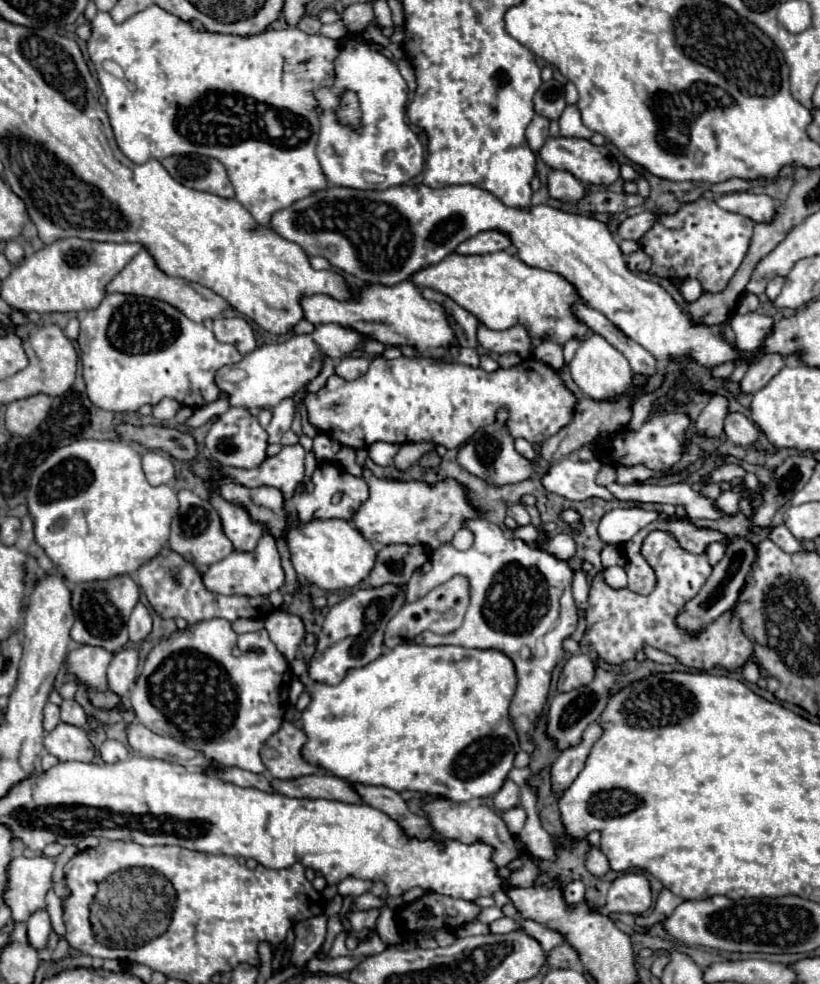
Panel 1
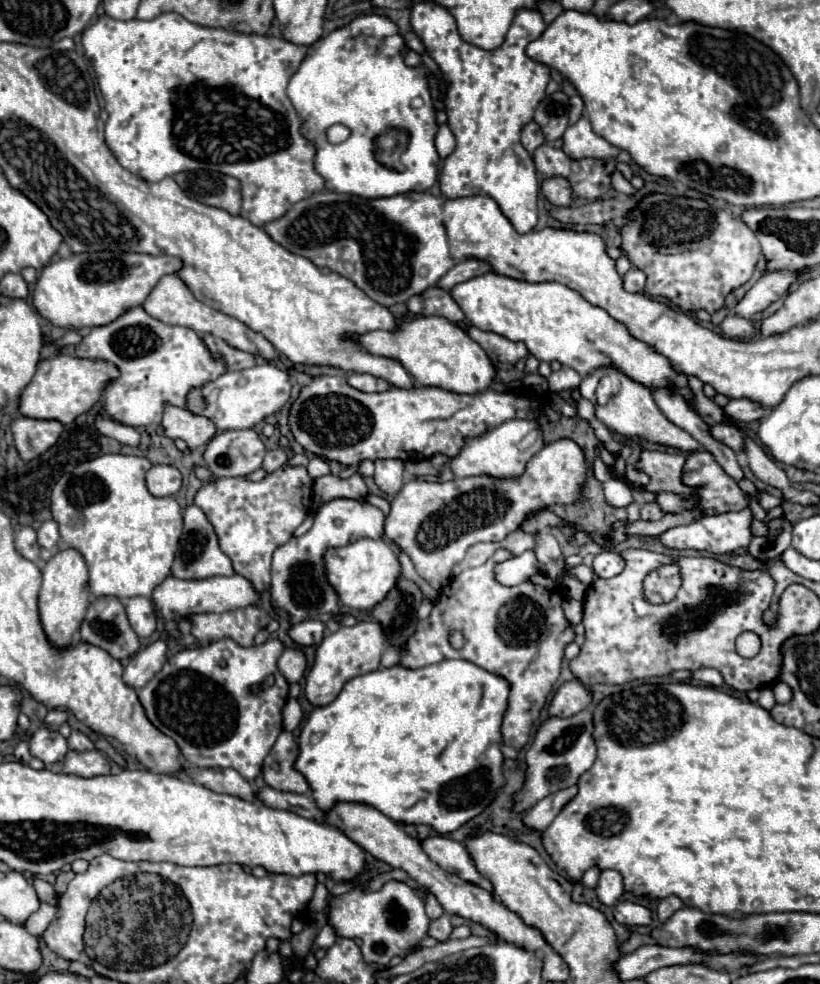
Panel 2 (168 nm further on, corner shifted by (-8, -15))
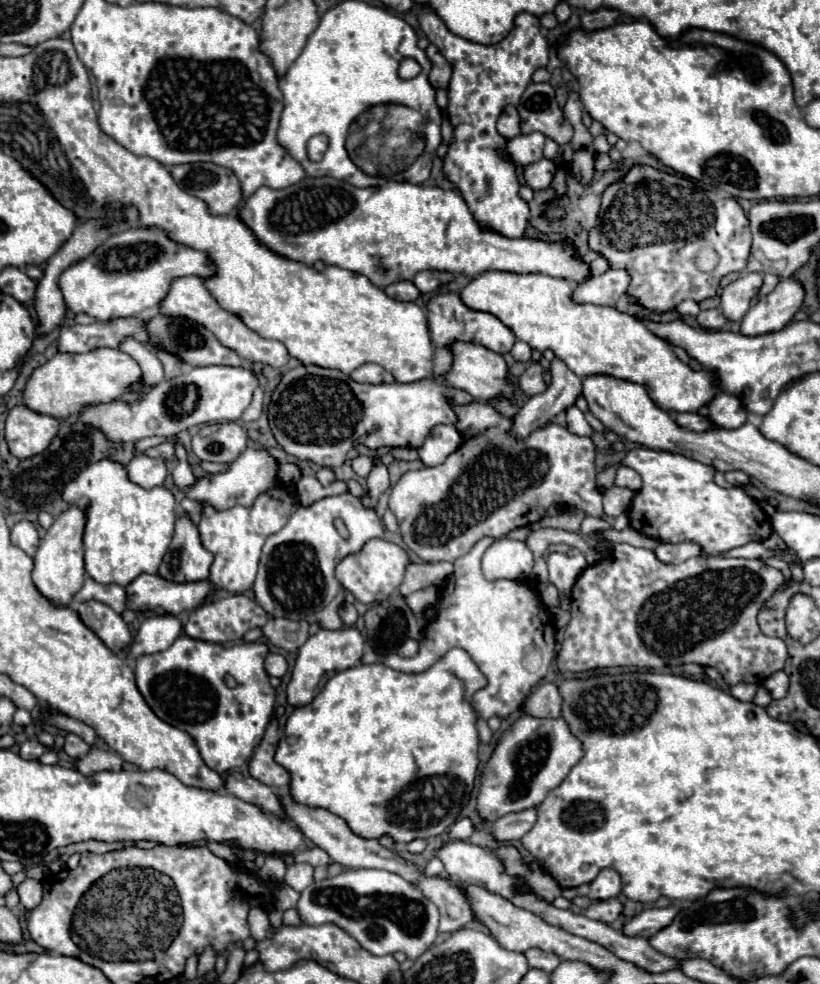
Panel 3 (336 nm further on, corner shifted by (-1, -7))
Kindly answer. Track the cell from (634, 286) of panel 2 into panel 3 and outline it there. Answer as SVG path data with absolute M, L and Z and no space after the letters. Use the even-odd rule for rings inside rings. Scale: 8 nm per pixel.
M608 270L600 276L592 276L578 284L572 292L572 300L578 304L614 306L622 294L626 294L630 276L624 270Z

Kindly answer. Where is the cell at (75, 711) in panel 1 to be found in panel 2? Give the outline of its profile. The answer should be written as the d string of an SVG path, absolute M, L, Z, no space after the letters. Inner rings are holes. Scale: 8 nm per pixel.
M71 730L71 736L67 738L67 742L69 742L69 748L77 752L95 750L95 742L85 732L79 732L79 730Z

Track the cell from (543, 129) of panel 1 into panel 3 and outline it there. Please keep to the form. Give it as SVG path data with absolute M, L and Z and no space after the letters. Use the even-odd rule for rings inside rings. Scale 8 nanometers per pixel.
M506 106L496 122L496 130L500 136L504 136L506 140L514 138L520 134L520 118L518 118L518 112L514 106Z

